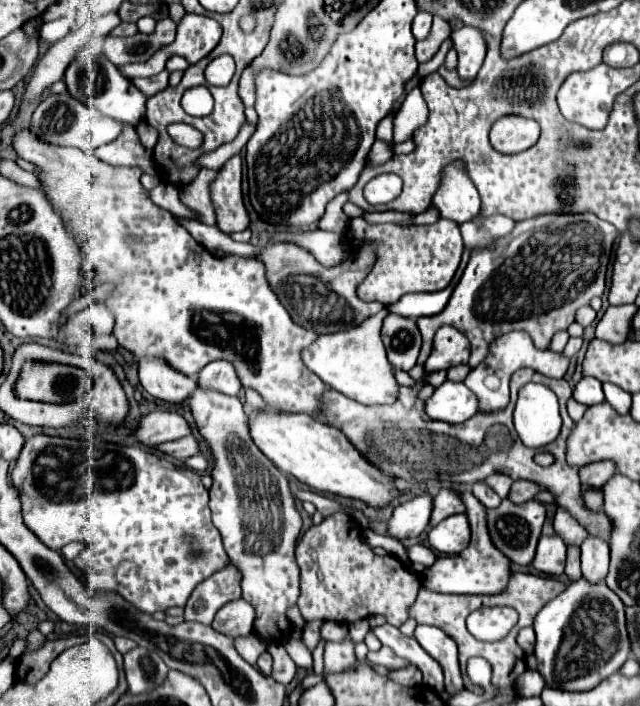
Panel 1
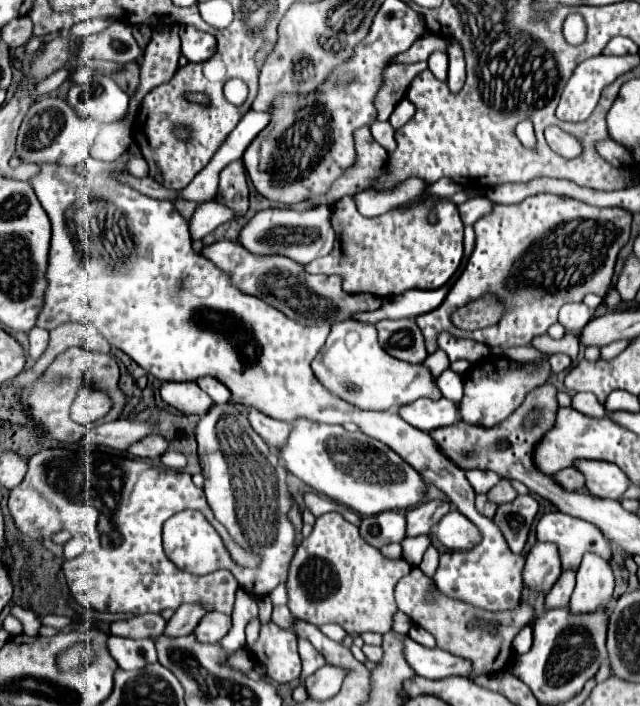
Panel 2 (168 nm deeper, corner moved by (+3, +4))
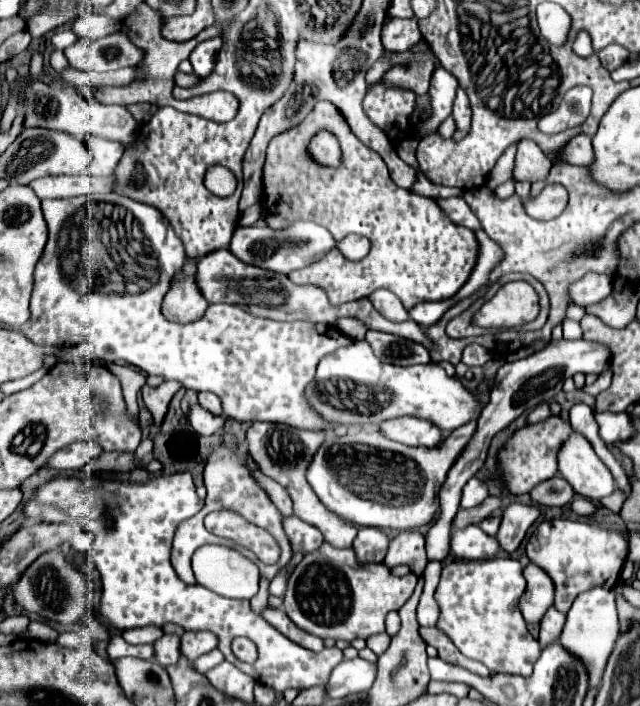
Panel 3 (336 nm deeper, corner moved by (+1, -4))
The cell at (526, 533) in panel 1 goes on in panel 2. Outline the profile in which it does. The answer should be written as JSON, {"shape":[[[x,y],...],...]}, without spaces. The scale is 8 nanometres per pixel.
{"shape":[[[518,495],[514,501],[498,505],[494,523],[502,531],[508,547],[514,553],[522,553],[536,513],[538,513],[538,501],[532,495]]]}

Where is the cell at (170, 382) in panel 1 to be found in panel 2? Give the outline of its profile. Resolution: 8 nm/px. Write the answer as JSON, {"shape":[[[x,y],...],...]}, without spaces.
{"shape":[[[192,381],[162,383],[160,395],[168,405],[176,407],[184,415],[200,415],[202,417],[214,405],[214,401]]]}

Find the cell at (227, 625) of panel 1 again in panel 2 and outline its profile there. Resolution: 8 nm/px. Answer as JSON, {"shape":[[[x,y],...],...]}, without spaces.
{"shape":[[[206,613],[196,625],[194,635],[200,643],[218,643],[232,627],[232,619],[224,613]]]}

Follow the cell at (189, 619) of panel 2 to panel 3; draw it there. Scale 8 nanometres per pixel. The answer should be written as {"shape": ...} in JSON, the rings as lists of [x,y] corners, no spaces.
{"shape":[[[164,635],[154,643],[156,649],[156,661],[166,667],[174,665],[180,657],[180,635]]]}

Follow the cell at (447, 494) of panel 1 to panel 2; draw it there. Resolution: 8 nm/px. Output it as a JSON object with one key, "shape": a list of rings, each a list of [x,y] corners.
{"shape":[[[428,501],[410,511],[406,511],[406,537],[418,537],[430,533],[434,525],[450,511],[444,501]]]}

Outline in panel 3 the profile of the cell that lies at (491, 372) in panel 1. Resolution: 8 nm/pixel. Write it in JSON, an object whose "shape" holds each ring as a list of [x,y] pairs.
{"shape":[[[468,421],[454,429],[450,437],[438,449],[408,447],[386,439],[378,433],[348,433],[336,437],[328,433],[324,443],[314,453],[306,469],[306,479],[324,505],[338,517],[360,525],[406,531],[426,525],[434,507],[434,469],[448,469],[456,461],[458,453],[470,443],[476,433],[476,421]]]}

